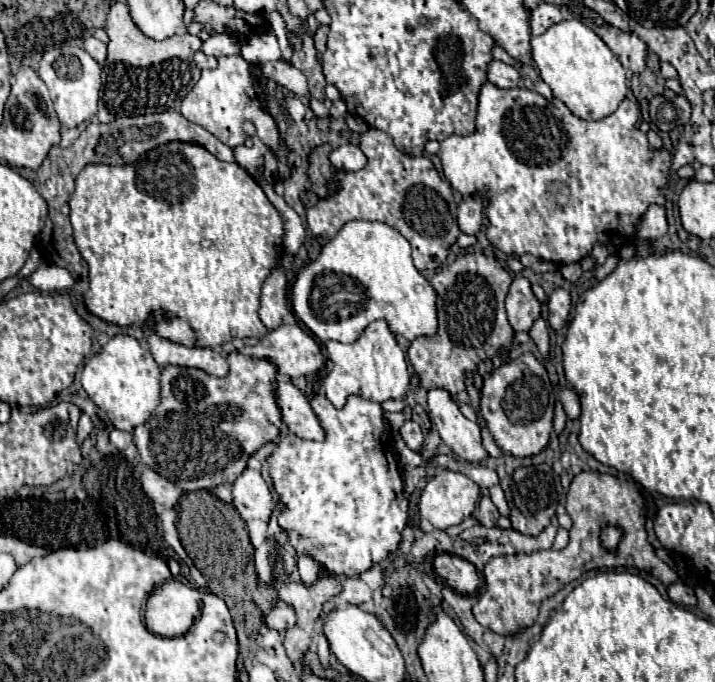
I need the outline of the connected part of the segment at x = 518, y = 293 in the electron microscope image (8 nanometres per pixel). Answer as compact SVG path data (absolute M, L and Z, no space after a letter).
M516 276L506 296L508 322L514 332L528 332L536 318L540 318L540 302L530 290L530 282L524 276Z

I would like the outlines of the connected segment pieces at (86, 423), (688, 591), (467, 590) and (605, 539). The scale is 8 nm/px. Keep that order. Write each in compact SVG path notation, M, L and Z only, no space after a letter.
M82 414L80 422L78 422L78 444L82 444L88 438L90 430L92 430L92 422L90 422L90 418L86 414Z
M676 582L676 584L668 586L668 596L676 604L684 604L684 606L694 606L696 604L694 590L690 586L686 586L684 582Z
M438 554L434 558L434 570L436 574L456 592L460 594L474 594L478 590L480 584L480 576L476 572L476 568L458 558L458 556L450 556L450 554Z
M606 524L600 532L600 542L602 542L602 548L608 550L608 552L616 552L618 550L618 544L622 540L622 530L614 524Z

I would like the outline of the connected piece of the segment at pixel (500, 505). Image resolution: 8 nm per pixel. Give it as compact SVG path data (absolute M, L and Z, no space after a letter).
M493 486L489 489L489 495L500 515L508 516L508 504L504 500L504 491L500 486Z

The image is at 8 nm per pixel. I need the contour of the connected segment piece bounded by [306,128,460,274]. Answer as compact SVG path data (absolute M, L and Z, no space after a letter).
M370 128L362 134L360 150L366 154L368 164L358 172L334 168L330 182L336 184L336 192L306 210L310 232L330 240L348 220L378 220L398 230L410 242L418 272L434 272L446 260L448 248L460 236L450 184L438 174L430 158L402 154L382 130Z

